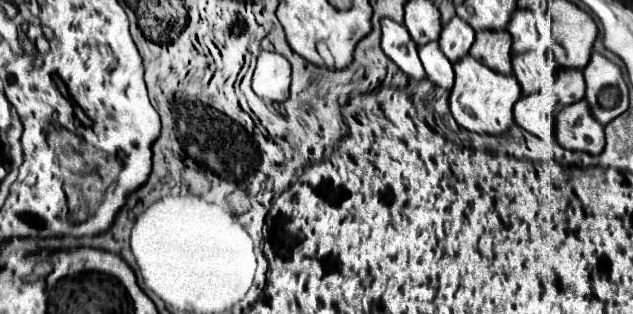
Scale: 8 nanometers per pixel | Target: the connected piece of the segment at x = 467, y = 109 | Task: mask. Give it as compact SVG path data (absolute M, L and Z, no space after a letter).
M465 55L453 63L455 69L455 85L449 95L449 107L455 121L475 133L499 135L505 133L513 125L513 105L521 97L521 85L513 79L513 75L501 75L493 69L485 67L481 61Z

